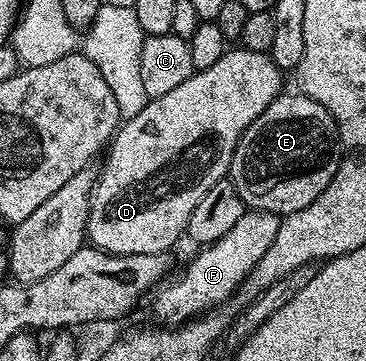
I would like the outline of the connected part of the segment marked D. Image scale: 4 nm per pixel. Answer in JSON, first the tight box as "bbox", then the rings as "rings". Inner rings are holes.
{"bbox":[87,49,282,255],"rings":[[[229,49],[224,52],[222,57],[218,57],[218,61],[214,61],[214,65],[210,65],[210,69],[193,70],[191,77],[182,81],[182,85],[177,85],[171,93],[165,93],[163,97],[157,99],[149,99],[145,108],[137,116],[125,118],[110,140],[110,146],[106,151],[108,160],[105,161],[104,168],[99,168],[96,186],[92,188],[92,200],[88,210],[87,242],[99,251],[105,251],[111,255],[137,255],[138,253],[163,255],[171,252],[173,250],[171,247],[179,241],[180,235],[182,239],[187,232],[190,213],[194,213],[198,201],[202,201],[202,197],[206,197],[206,189],[210,189],[219,179],[223,179],[229,174],[234,149],[238,145],[242,133],[264,112],[266,105],[273,103],[276,96],[281,94],[280,79],[282,79],[282,73],[278,69],[278,65],[274,65],[271,55],[243,49]]]}

